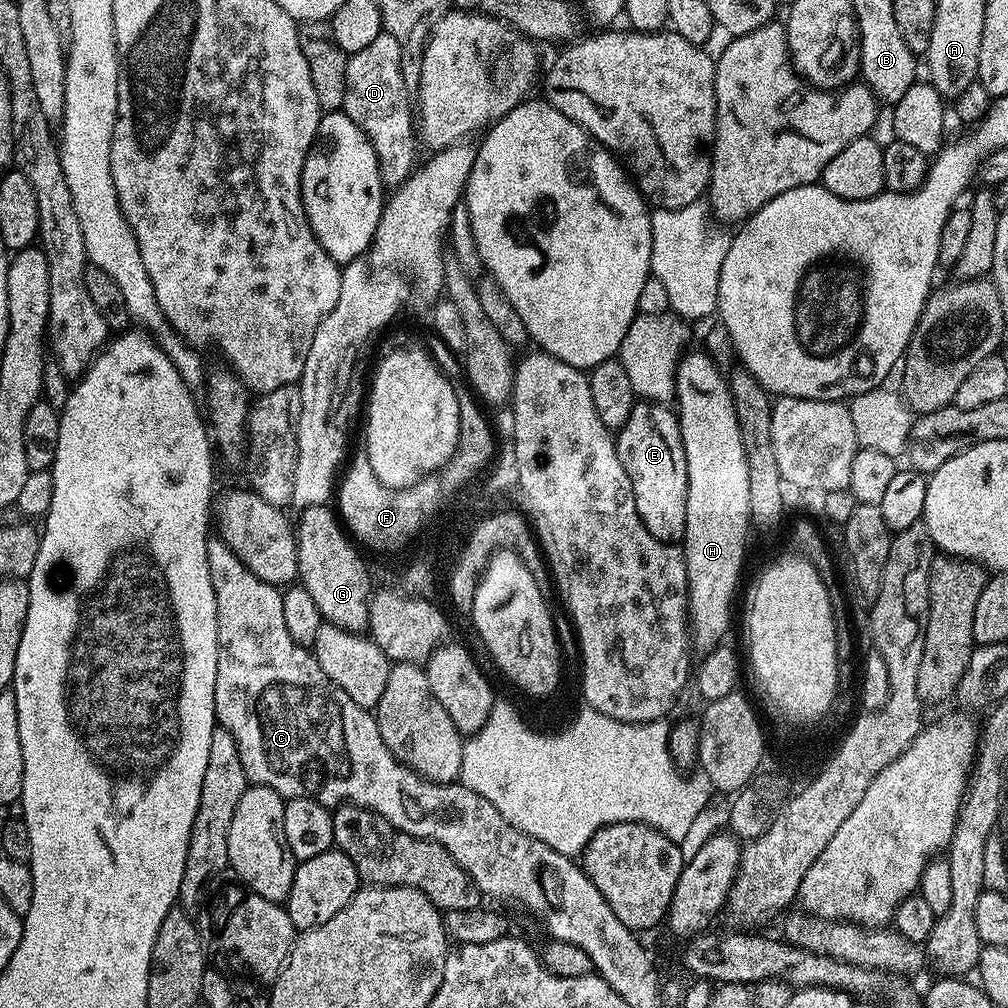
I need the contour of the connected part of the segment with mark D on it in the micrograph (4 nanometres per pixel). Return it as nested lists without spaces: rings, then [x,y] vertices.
[[[381,32],[366,50],[348,57],[344,111],[372,140],[378,156],[378,170],[385,189],[395,190],[417,167],[418,128],[414,123],[414,104],[402,78],[402,50],[389,32]]]

